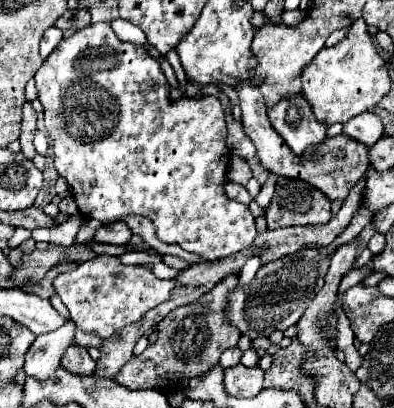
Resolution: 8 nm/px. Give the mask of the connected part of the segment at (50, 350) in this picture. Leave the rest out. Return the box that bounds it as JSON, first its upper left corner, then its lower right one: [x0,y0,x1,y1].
[25,322,75,380]

